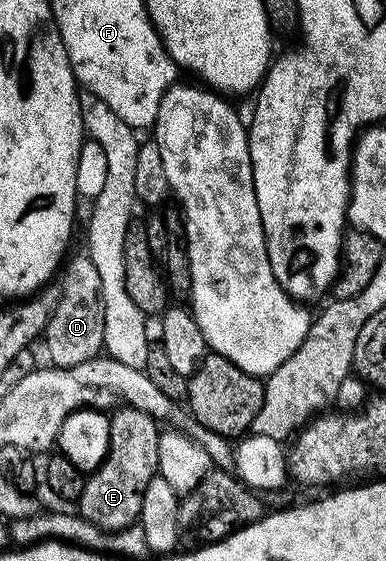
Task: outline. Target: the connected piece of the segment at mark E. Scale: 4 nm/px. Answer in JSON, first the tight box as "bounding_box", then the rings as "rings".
{"bounding_box":[75,405,159,531],"rings":[[[121,405],[109,415],[109,451],[105,459],[93,471],[88,472],[83,493],[75,501],[76,510],[87,521],[99,525],[99,529],[124,531],[141,518],[141,499],[154,475],[158,474],[159,461],[159,423],[147,413],[128,405]]]}

